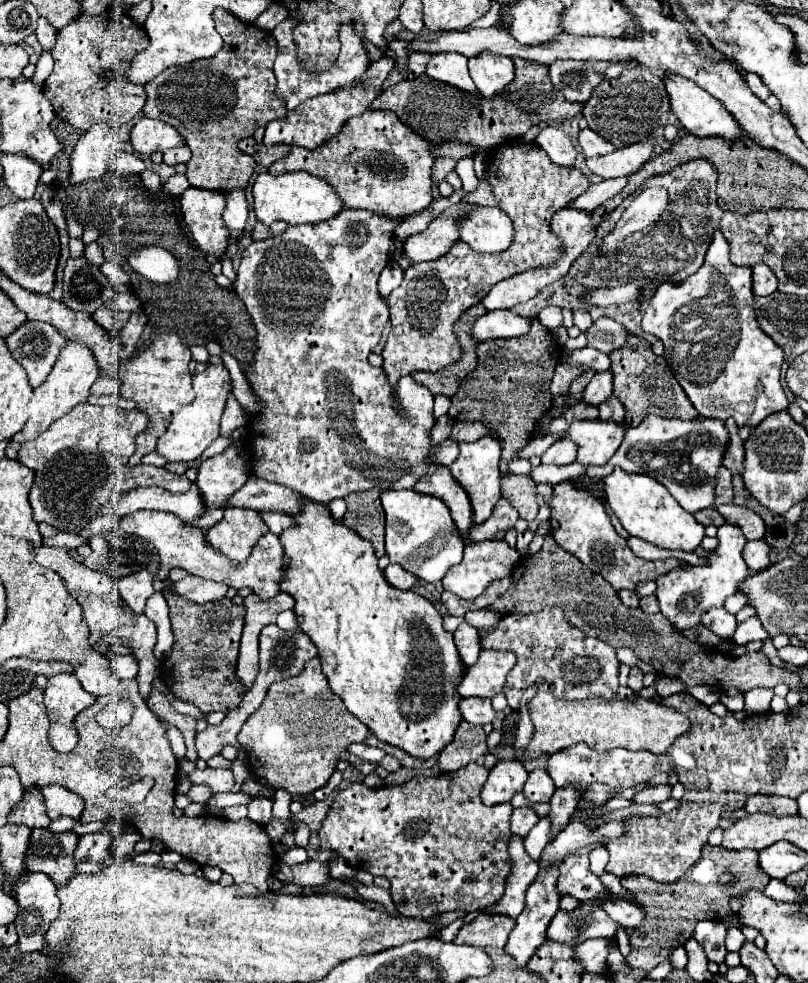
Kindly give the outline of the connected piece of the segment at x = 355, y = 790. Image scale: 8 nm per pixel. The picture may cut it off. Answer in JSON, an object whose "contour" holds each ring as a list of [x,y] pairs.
{"contour":[[[470,763],[458,771],[452,771],[452,773],[442,773],[438,777],[414,777],[410,779],[408,783],[404,785],[384,785],[384,787],[376,787],[376,789],[370,789],[366,787],[364,783],[352,783],[348,785],[346,789],[342,789],[334,803],[330,805],[324,821],[322,821],[322,827],[320,827],[320,853],[308,861],[308,863],[302,863],[302,865],[294,865],[294,867],[288,867],[286,863],[278,863],[278,871],[276,871],[276,877],[280,881],[292,881],[294,885],[322,885],[326,881],[326,875],[328,875],[328,851],[334,849],[338,851],[344,861],[354,867],[354,869],[362,869],[362,871],[368,871],[372,873],[374,877],[386,877],[390,883],[392,883],[392,889],[390,889],[390,895],[392,895],[392,901],[396,903],[398,911],[404,915],[404,917],[420,917],[420,919],[430,919],[438,913],[446,913],[446,911],[478,911],[478,909],[486,909],[490,907],[490,903],[496,903],[500,897],[502,897],[502,891],[504,891],[504,879],[510,871],[510,865],[506,863],[506,843],[510,839],[510,813],[512,813],[512,805],[510,803],[500,803],[500,805],[484,805],[482,799],[480,799],[480,787],[486,783],[486,777],[488,777],[488,771],[484,767],[478,767],[476,763]]]}

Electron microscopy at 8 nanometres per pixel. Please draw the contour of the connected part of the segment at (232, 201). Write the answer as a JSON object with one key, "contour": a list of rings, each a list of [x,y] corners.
{"contour":[[[234,189],[224,193],[226,197],[226,209],[224,209],[224,223],[230,231],[230,243],[236,243],[238,235],[244,229],[246,217],[248,217],[248,205],[244,189]]]}

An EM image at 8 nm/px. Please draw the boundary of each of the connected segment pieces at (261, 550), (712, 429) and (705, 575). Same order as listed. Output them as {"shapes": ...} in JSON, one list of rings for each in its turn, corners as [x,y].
{"shapes":[[[[136,511],[136,513],[130,513],[130,515],[122,517],[118,527],[126,533],[132,533],[132,535],[138,535],[138,537],[150,541],[160,551],[160,559],[162,559],[162,571],[158,573],[160,579],[166,579],[170,569],[182,567],[190,575],[224,583],[226,587],[236,589],[236,591],[250,589],[262,601],[268,601],[268,599],[272,599],[280,593],[280,587],[276,583],[276,579],[278,579],[278,569],[276,567],[282,567],[282,545],[278,541],[278,535],[274,535],[272,531],[264,533],[262,539],[256,541],[256,545],[250,551],[250,557],[244,563],[234,563],[230,557],[222,555],[222,551],[214,549],[208,543],[204,529],[182,521],[174,513]]],[[[650,415],[638,427],[626,429],[622,445],[606,465],[588,465],[584,475],[592,479],[604,479],[610,475],[610,471],[614,471],[614,467],[620,467],[628,473],[650,475],[656,481],[662,481],[686,511],[696,513],[704,507],[710,507],[710,499],[714,499],[714,475],[722,463],[726,443],[728,431],[720,419],[682,421]]],[[[730,523],[718,527],[718,549],[712,553],[710,563],[704,567],[678,567],[670,573],[656,579],[656,597],[660,605],[660,613],[676,627],[676,629],[694,629],[702,625],[702,615],[712,607],[722,607],[726,597],[736,593],[740,583],[750,575],[748,565],[742,557],[742,549],[746,545],[746,537],[740,527]]]]}

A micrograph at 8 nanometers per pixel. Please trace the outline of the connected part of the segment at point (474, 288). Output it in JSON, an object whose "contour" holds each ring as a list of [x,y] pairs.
{"contour":[[[510,137],[488,151],[486,181],[498,201],[498,207],[514,223],[514,241],[500,253],[476,253],[464,241],[456,241],[448,253],[430,263],[414,263],[404,271],[400,287],[388,297],[390,335],[382,351],[384,371],[390,383],[412,371],[438,371],[460,355],[460,347],[452,327],[468,307],[480,303],[484,295],[502,279],[532,267],[550,265],[558,259],[560,241],[548,231],[552,215],[586,193],[590,181],[576,167],[554,165],[536,143],[524,143]]]}

